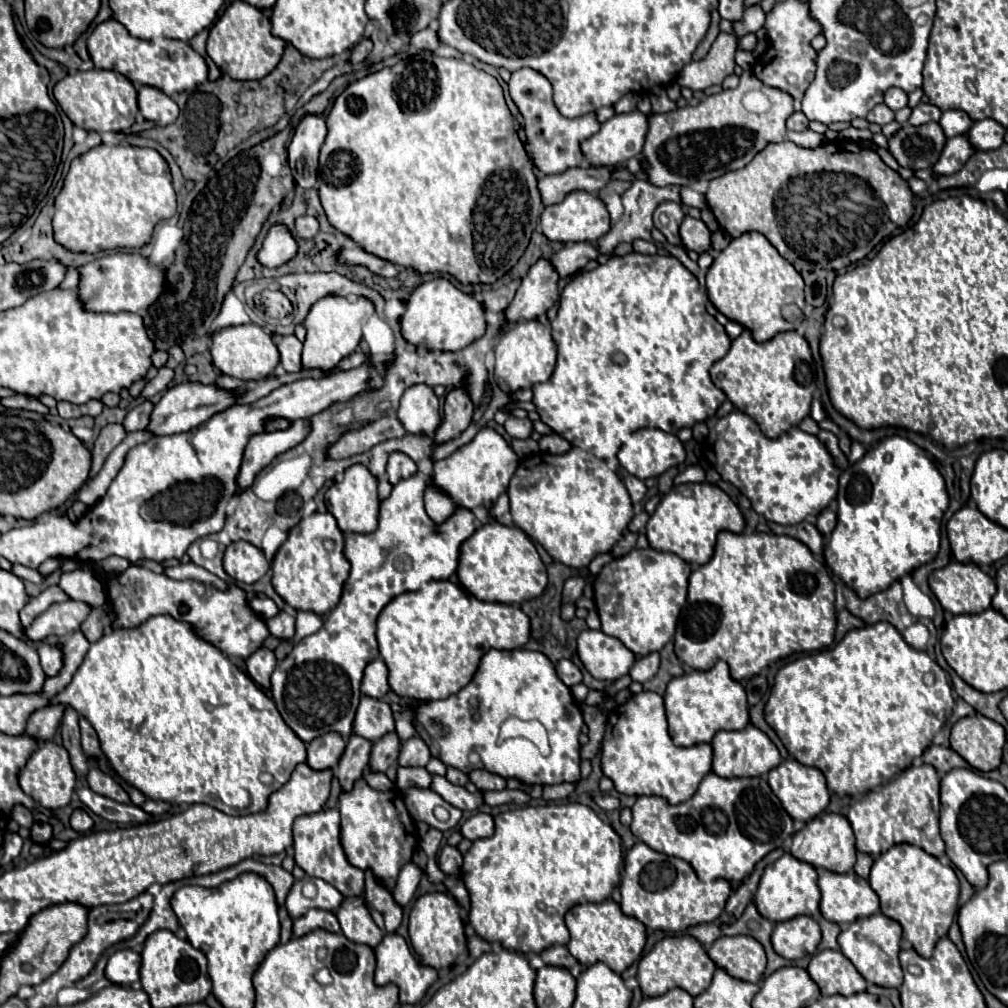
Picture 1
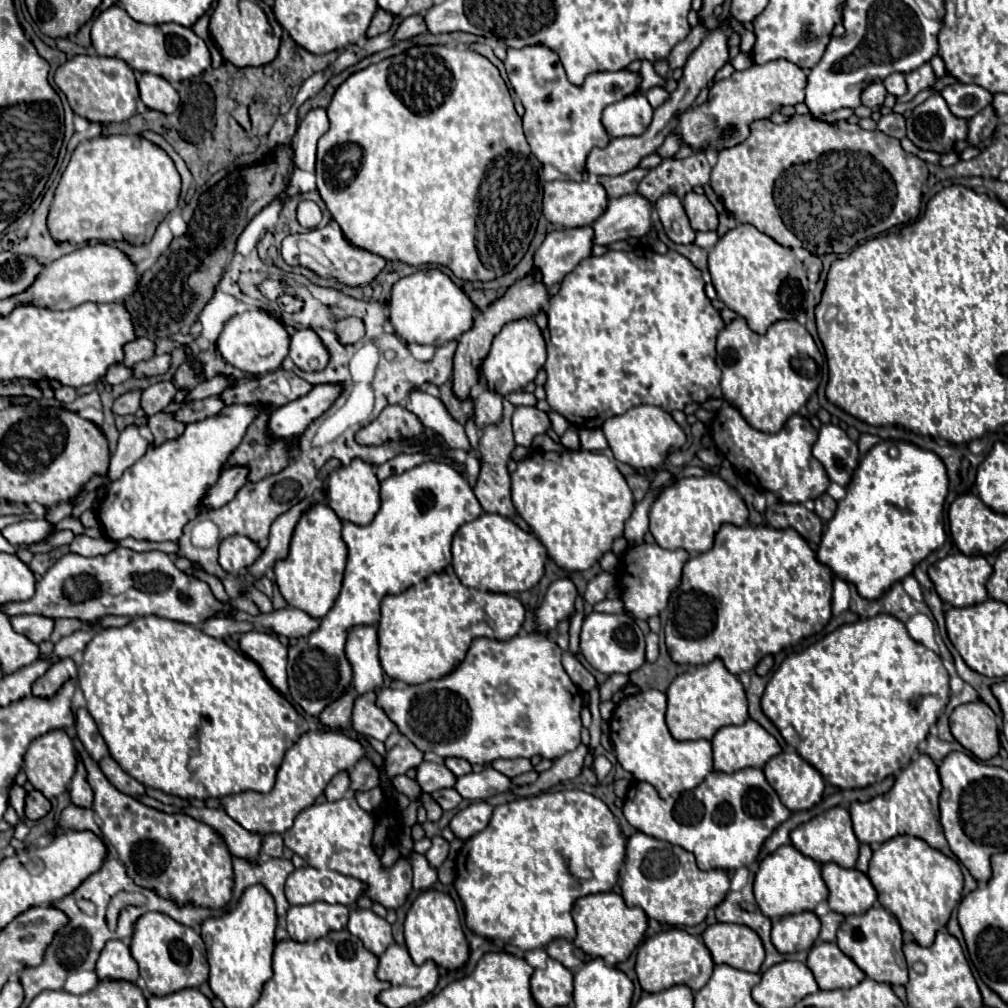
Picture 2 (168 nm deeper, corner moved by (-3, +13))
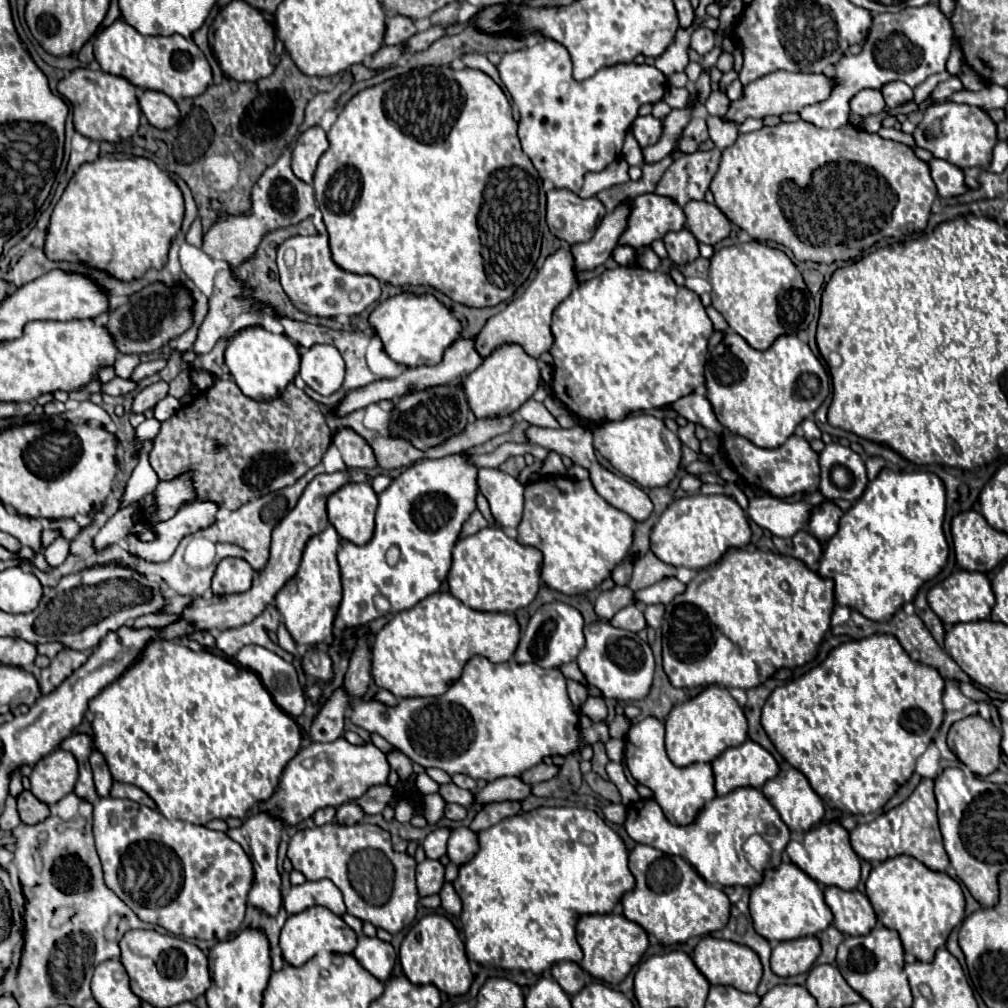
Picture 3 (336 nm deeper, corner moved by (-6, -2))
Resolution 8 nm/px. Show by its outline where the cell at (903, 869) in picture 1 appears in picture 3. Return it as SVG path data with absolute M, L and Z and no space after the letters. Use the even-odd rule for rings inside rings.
M895 856L891 860L885 860L879 866L875 866L865 882L865 888L867 888L865 894L867 894L867 898L873 904L873 910L877 914L877 920L881 920L881 924L887 928L897 930L901 936L905 952L913 954L921 962L933 960L935 952L941 946L945 946L951 930L957 924L961 924L961 920L965 916L965 898L963 898L961 886L945 872L933 872L925 864L921 864L919 860L915 860L911 856Z

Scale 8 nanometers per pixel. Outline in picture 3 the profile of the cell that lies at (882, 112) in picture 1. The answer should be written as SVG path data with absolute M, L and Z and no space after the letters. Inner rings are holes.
M865 88L861 92L857 92L851 102L849 102L849 108L851 112L859 114L859 116L867 116L867 114L877 114L885 108L885 100L881 96L879 90L871 90L871 88Z

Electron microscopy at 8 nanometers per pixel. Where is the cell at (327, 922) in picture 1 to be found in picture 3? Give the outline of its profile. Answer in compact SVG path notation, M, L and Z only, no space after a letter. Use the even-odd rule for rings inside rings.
M311 906L299 914L291 914L281 930L279 948L283 954L283 960L291 966L303 966L309 958L313 958L317 952L335 952L335 954L351 954L357 944L357 934L343 922L341 916L333 914L331 910L323 906Z

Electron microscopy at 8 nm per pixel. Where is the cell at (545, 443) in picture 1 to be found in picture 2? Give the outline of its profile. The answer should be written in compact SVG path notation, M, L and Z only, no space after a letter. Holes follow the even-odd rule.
M568 427L566 433L560 437L560 443L562 443L564 447L568 447L568 449L579 450L580 443L578 443L578 431L576 431L574 427Z

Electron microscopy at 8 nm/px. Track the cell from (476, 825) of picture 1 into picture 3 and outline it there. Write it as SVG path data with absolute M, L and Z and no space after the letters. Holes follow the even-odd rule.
M465 826L455 828L451 832L449 842L447 842L447 856L449 856L449 860L455 866L461 866L467 860L471 860L477 850L479 850L479 842L477 842L477 834L475 832L471 832Z

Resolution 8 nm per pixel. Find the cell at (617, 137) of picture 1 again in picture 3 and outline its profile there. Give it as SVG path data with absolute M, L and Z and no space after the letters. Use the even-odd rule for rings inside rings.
M643 116L643 118L635 118L633 122L633 134L643 148L649 144L657 144L661 138L661 132L663 132L663 122L659 118Z

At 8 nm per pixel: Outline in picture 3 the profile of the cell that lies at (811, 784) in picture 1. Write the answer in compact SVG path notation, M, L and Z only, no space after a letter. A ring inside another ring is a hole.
M783 768L761 788L791 832L807 832L823 818L823 802L795 768Z

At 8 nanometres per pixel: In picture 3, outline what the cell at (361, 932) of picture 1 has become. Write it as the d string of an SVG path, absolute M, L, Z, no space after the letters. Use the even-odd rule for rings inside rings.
M363 934L359 936L359 944L357 944L353 956L367 972L371 972L381 982L389 980L395 960L397 960L397 954L391 944L379 940L379 938L363 936Z

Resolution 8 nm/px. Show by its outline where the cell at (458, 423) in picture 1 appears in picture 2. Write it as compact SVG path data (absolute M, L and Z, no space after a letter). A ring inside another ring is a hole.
M528 273L522 281L518 281L516 285L512 285L502 299L496 299L494 303L488 305L488 309L480 315L476 315L474 319L474 325L470 331L466 331L458 343L458 349L454 353L454 373L452 373L452 389L454 389L454 395L460 399L460 401L466 401L470 397L470 389L480 381L480 369L482 369L482 363L488 355L488 349L490 349L490 343L494 339L494 335L504 327L504 323L510 323L514 319L520 319L520 317L530 317L534 313L540 311L540 307L548 301L548 295L546 295L546 287L542 285L540 281L540 275L538 273Z

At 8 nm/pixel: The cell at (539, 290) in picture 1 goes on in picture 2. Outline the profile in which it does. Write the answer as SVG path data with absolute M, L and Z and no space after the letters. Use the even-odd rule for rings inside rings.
M592 227L562 229L546 235L534 255L532 269L540 273L546 287L560 283L592 249Z

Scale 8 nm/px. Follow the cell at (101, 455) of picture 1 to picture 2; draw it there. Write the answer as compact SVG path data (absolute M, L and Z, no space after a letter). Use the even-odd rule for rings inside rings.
M140 391L124 393L112 405L114 415L134 415L138 409L140 409Z

